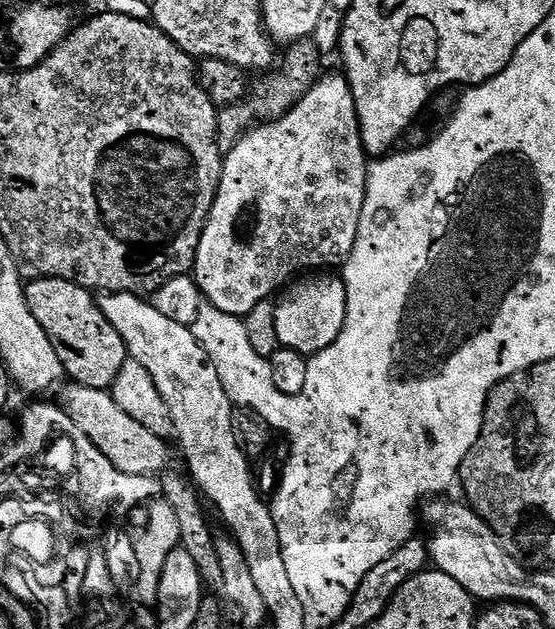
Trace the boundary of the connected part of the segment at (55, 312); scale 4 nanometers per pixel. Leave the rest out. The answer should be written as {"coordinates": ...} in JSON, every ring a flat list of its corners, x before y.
{"coordinates":[[33,279,26,284,29,313,37,317,37,325,45,329,45,337,57,349,61,365,81,387,106,391,117,381,121,365,129,358,121,333,109,325,105,313,101,313,96,296,87,288,64,279]]}

